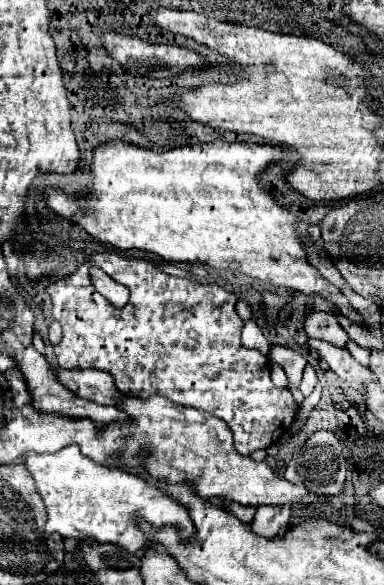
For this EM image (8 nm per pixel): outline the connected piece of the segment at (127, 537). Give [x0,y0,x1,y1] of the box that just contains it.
[24,445,194,553]

